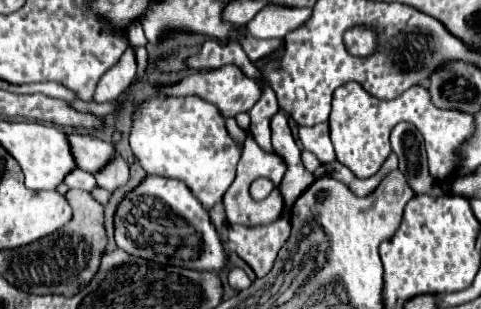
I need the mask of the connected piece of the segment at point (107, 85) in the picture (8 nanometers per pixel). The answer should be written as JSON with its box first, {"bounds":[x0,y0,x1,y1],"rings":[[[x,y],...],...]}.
{"bounds":[94,46,136,102],"rings":[[[128,46],[126,52],[122,54],[122,58],[118,60],[118,64],[114,64],[96,84],[96,92],[94,92],[94,100],[96,102],[108,102],[118,98],[132,82],[134,74],[126,74],[126,70],[134,70],[136,68],[136,60],[134,60],[134,48]]]}

